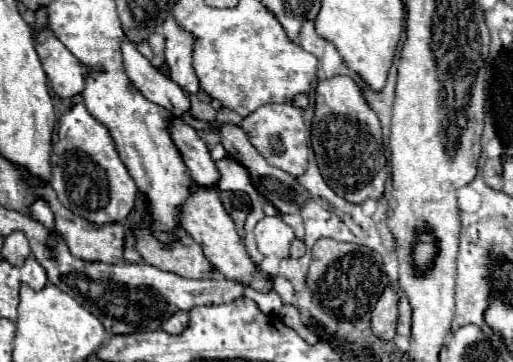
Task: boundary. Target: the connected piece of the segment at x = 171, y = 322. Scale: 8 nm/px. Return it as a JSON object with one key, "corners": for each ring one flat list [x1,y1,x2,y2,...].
{"corners":[[176,311,172,317,168,317,162,323,162,331,176,335,176,333,182,333,186,329,186,323,188,323,188,313,186,311]]}

